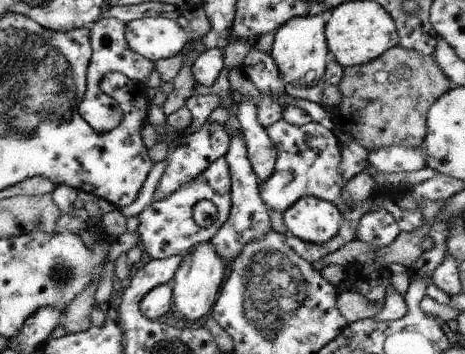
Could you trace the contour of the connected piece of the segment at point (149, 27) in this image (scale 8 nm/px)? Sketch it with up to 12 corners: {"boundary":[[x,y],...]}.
{"boundary":[[145,17],[125,25],[129,49],[153,63],[191,38],[176,20]]}

